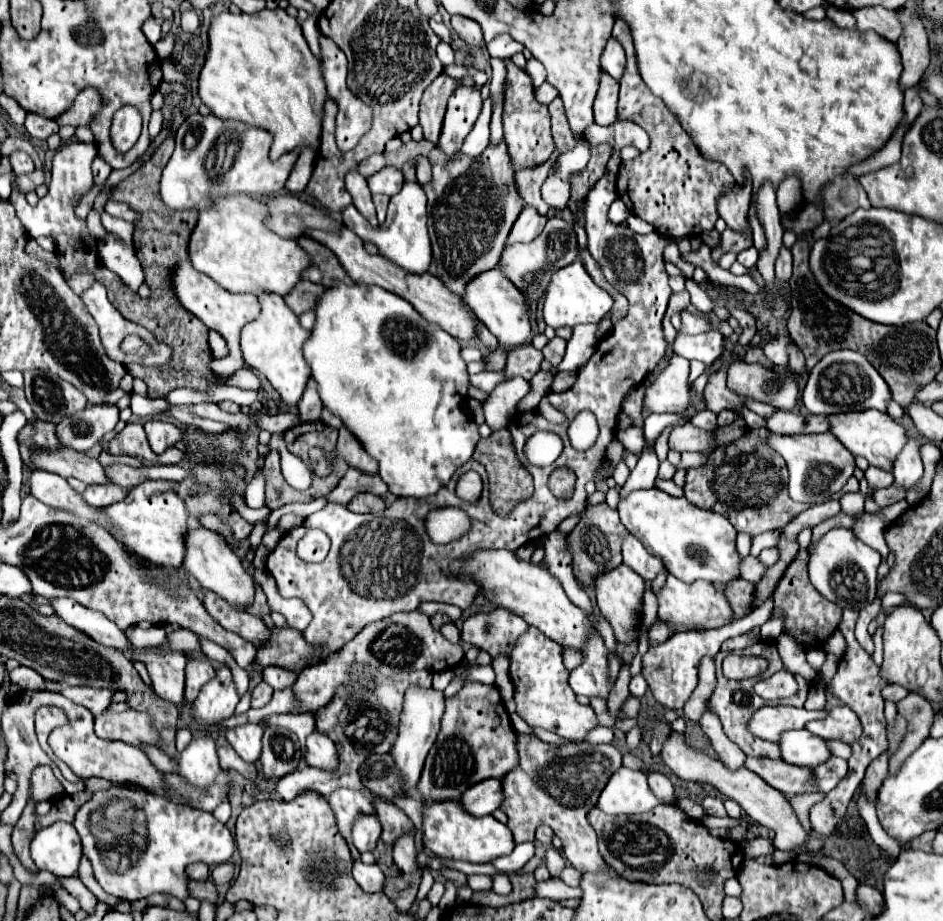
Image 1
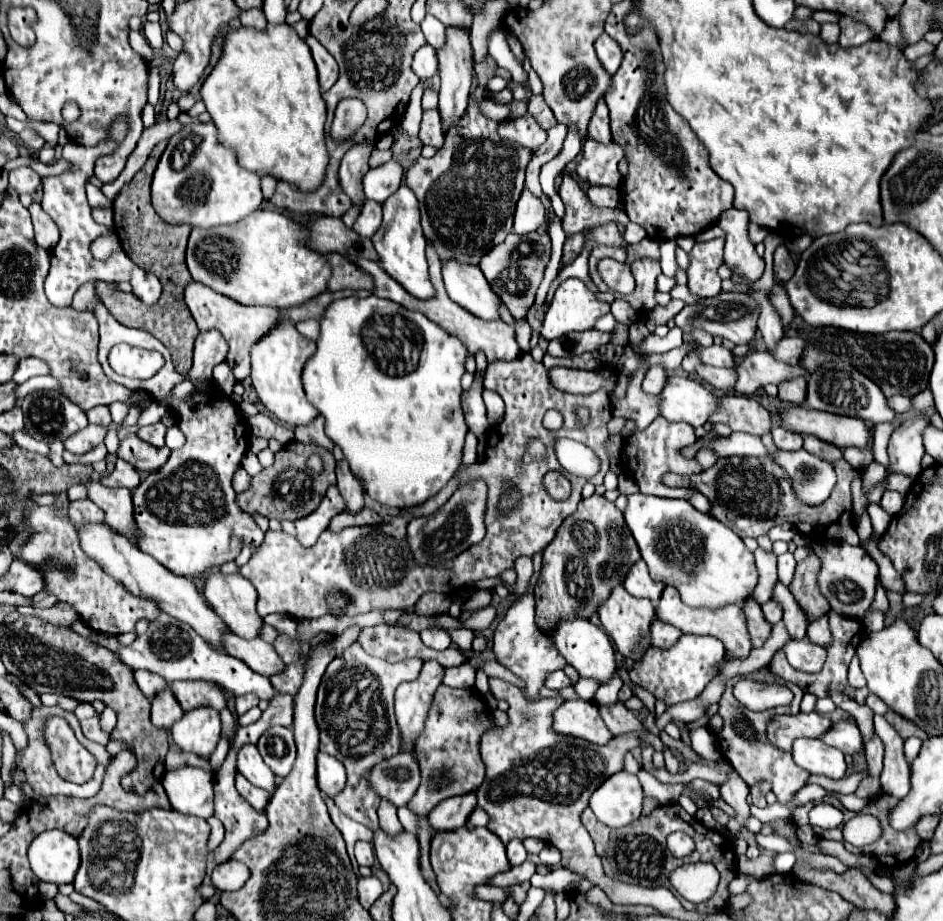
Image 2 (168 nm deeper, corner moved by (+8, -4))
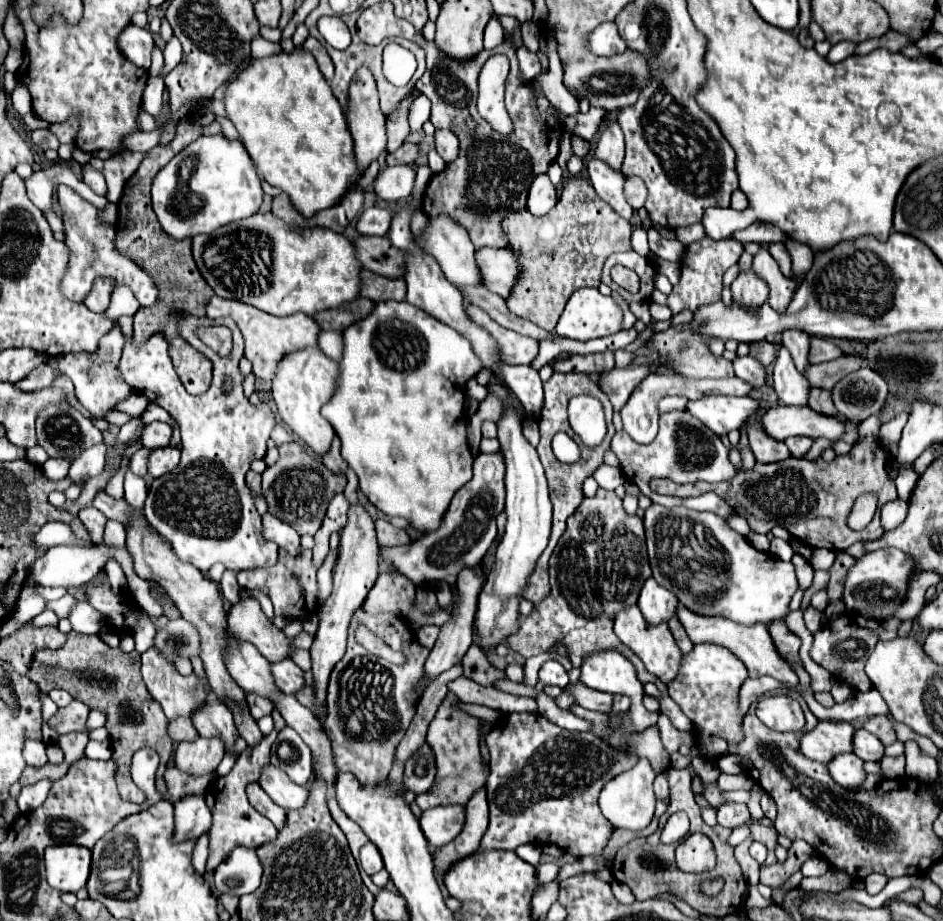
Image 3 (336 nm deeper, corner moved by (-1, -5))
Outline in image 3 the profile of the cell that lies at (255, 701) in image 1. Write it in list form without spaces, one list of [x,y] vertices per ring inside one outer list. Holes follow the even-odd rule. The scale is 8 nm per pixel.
[[[248,694],[246,696],[246,700],[248,700],[248,706],[250,706],[250,714],[252,714],[252,718],[254,720],[260,720],[262,716],[268,716],[268,714],[272,714],[272,704],[270,702],[266,702],[266,698],[258,698],[256,694]]]

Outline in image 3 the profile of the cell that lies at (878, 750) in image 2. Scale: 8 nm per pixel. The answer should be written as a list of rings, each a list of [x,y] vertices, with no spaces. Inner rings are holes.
[[[882,714],[880,716],[872,716],[862,724],[862,728],[872,732],[872,734],[876,734],[884,746],[890,746],[896,740],[896,732],[894,732],[892,720],[888,716],[882,716]]]

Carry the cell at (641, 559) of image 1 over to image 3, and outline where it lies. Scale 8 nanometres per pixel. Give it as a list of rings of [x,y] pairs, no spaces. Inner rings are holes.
[[[648,578],[640,598],[638,598],[638,608],[644,616],[644,620],[650,626],[668,622],[670,618],[676,616],[676,608],[678,608],[678,600],[674,598],[674,594],[670,594],[670,590],[658,586],[654,582],[654,578]]]

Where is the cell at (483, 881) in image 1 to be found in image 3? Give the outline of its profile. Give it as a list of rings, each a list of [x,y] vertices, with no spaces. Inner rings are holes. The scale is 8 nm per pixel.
[[[550,862],[550,864],[538,864],[536,870],[538,870],[538,884],[546,884],[558,876],[560,866],[556,862]]]

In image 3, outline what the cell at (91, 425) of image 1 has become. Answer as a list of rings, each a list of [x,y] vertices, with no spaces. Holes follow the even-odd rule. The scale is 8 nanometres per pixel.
[[[106,444],[92,446],[90,450],[84,450],[70,466],[70,472],[66,478],[78,486],[86,484],[90,478],[98,476],[104,470],[104,456],[106,456]]]

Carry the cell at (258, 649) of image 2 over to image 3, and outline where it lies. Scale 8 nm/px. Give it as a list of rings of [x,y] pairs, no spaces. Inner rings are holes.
[[[292,660],[272,664],[272,674],[284,694],[296,694],[304,688],[304,672]]]

